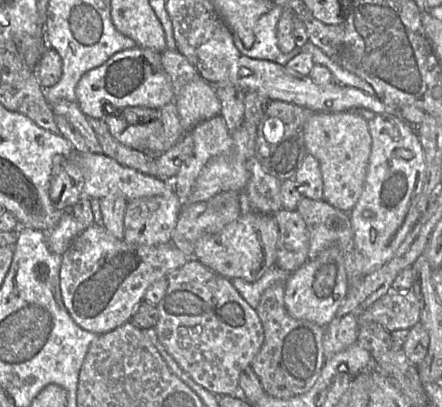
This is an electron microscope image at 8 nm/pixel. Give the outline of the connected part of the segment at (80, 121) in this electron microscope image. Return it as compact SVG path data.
M59 100L51 104L51 108L55 115L65 117L80 132L90 152L102 153L101 145L88 117L81 111L76 102Z

